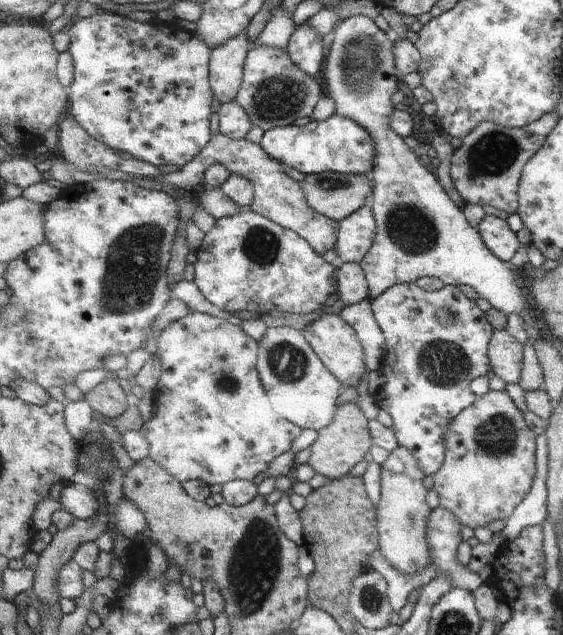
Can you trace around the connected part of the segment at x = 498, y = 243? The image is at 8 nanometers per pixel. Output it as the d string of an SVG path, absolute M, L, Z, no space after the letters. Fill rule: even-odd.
M486 215L479 224L478 230L484 239L485 245L504 262L508 263L520 250L521 241L517 233L511 231L509 223L495 215Z

